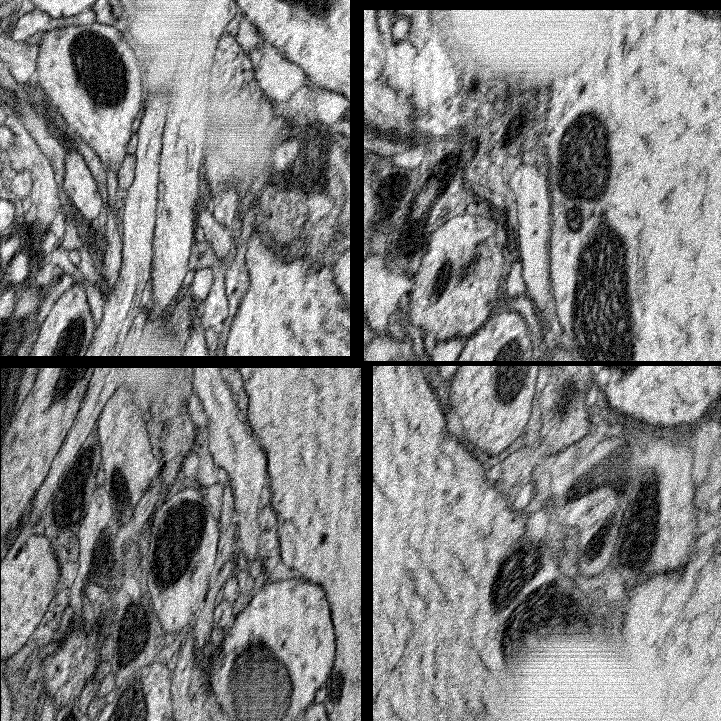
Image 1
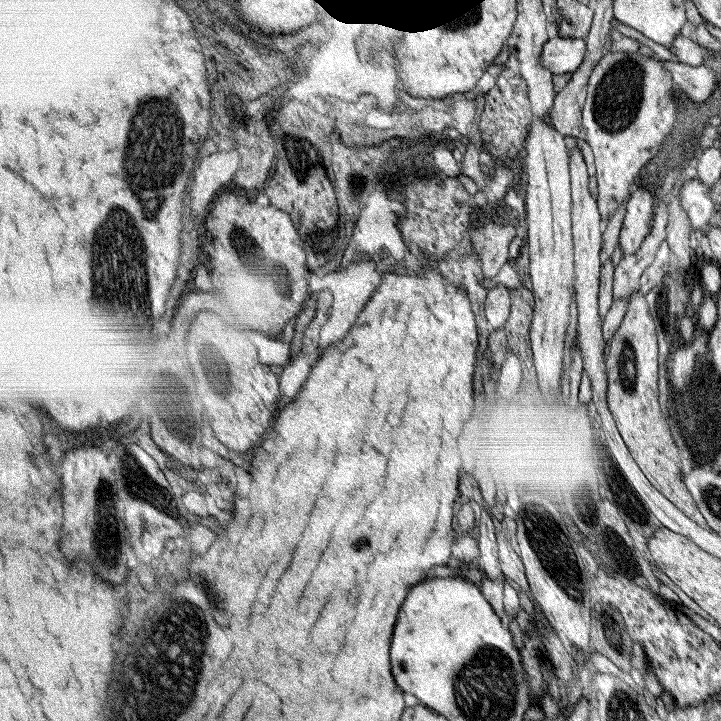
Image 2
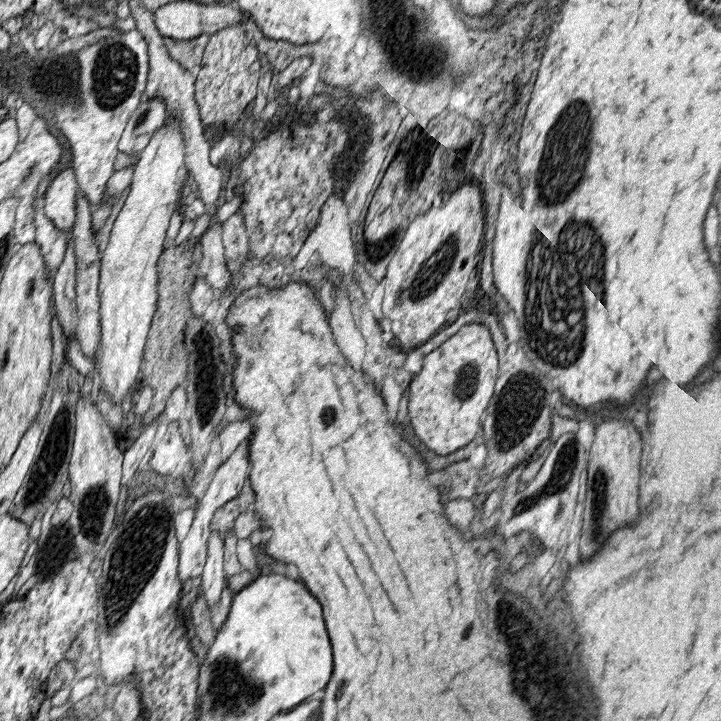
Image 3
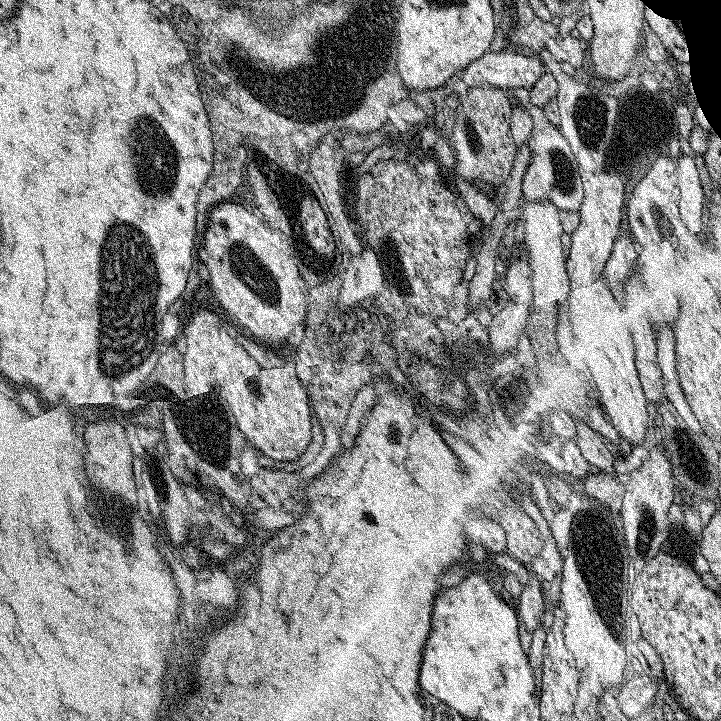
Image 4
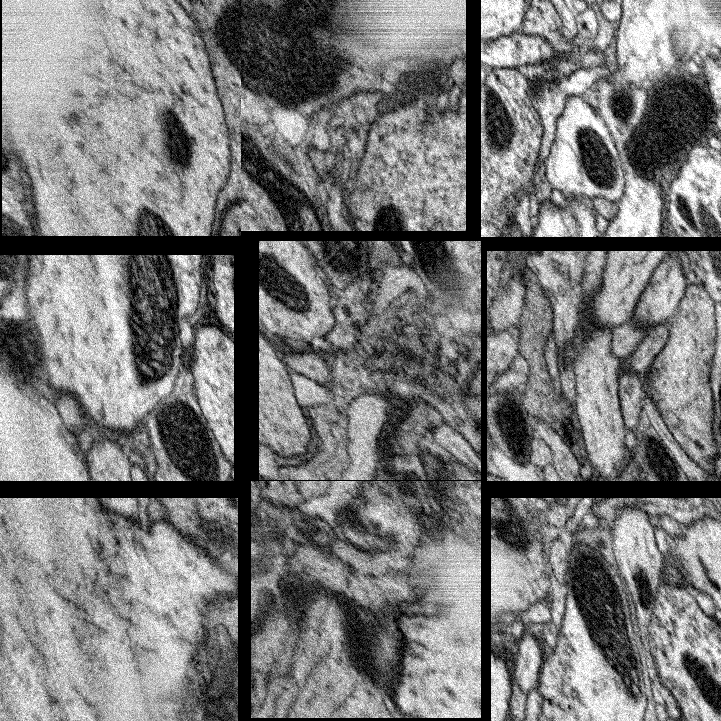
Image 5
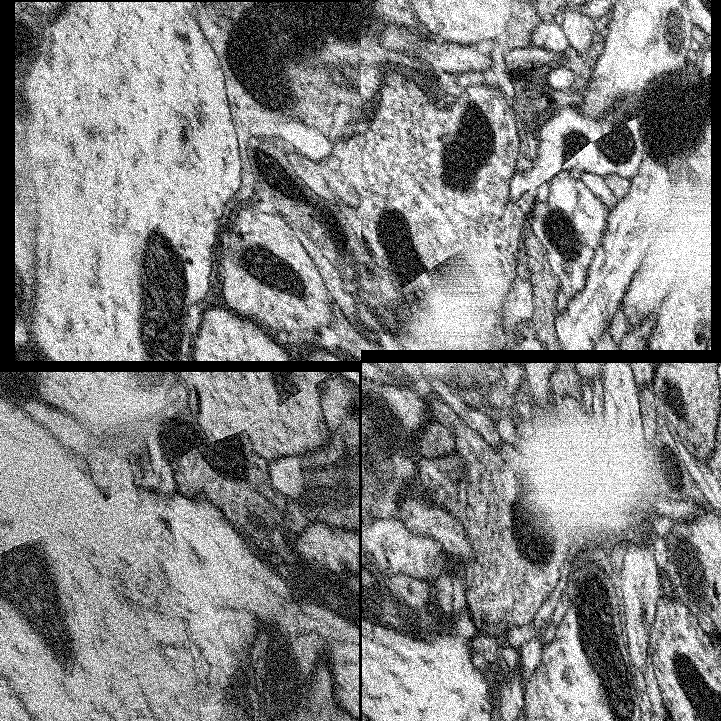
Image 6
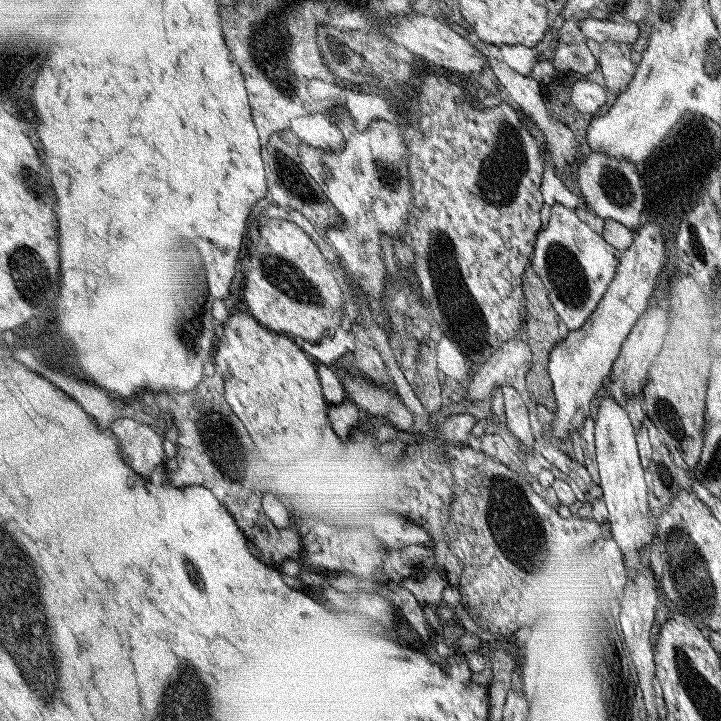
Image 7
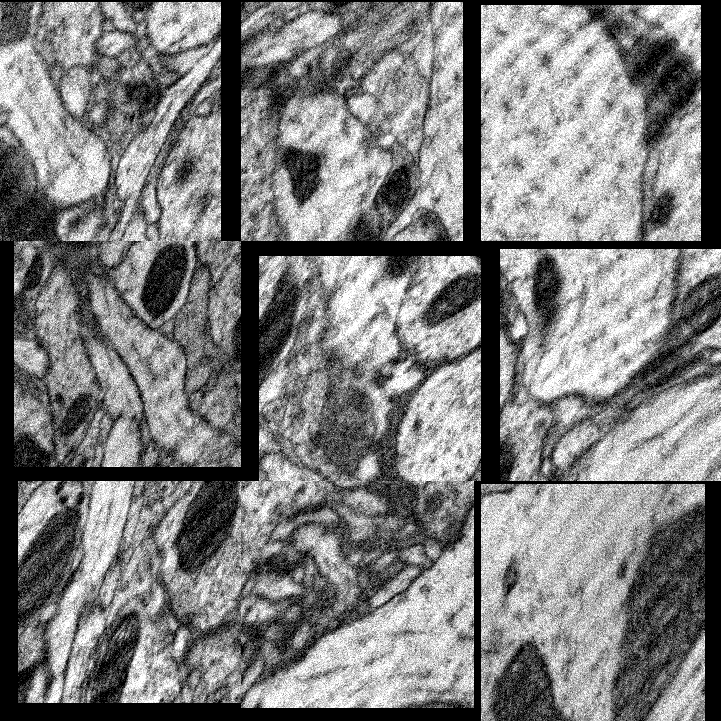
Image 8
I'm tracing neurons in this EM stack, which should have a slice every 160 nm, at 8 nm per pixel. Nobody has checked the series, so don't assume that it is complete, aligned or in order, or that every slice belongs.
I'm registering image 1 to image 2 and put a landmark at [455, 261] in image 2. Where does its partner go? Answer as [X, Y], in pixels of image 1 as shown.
[253, 276]

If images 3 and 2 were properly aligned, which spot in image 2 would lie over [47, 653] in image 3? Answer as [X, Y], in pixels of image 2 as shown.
[650, 647]

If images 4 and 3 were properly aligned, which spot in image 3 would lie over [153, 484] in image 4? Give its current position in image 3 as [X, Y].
[561, 477]

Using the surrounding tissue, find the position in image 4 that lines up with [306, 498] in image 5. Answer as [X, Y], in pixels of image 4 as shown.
[313, 505]

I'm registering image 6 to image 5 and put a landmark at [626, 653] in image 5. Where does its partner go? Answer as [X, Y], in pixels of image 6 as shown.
[610, 655]

